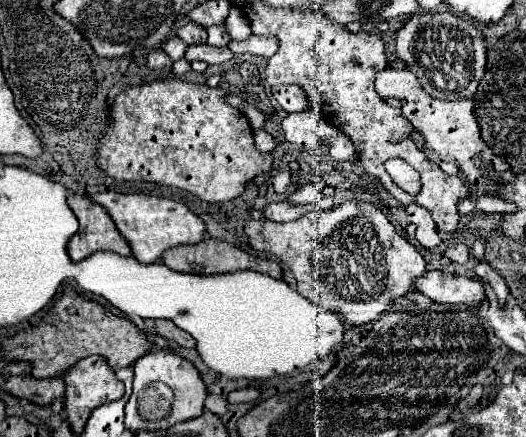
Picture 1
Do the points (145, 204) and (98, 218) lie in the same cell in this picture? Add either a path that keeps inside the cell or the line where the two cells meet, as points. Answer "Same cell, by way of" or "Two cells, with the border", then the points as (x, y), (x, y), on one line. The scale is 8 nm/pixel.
Two cells, with the border (89, 196), (94, 203), (106, 209), (120, 235), (128, 242), (132, 250), (131, 256)

